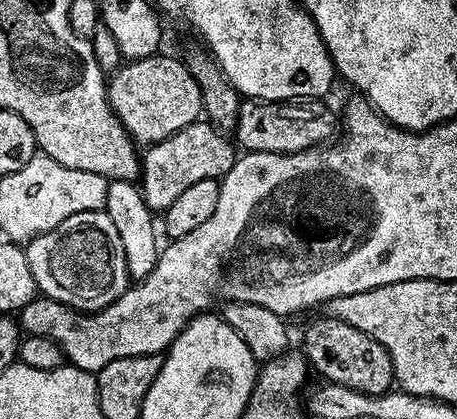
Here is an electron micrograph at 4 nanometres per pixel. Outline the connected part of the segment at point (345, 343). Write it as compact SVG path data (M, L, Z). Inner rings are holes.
M323 316L323 321L314 321L306 329L305 356L309 364L329 384L352 387L364 395L380 395L391 392L395 384L394 368L388 351L376 339L364 331L352 327L335 317Z

